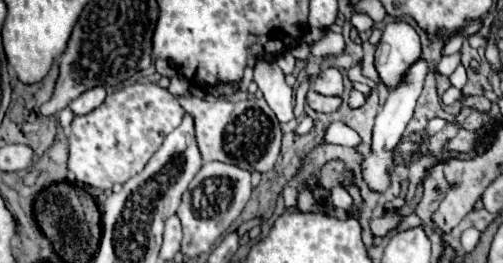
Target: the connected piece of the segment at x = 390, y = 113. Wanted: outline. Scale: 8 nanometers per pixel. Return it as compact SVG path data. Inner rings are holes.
M418 59L416 63L412 63L408 69L406 69L406 75L400 79L398 87L390 89L390 95L386 99L386 103L380 107L378 111L378 117L376 117L376 125L374 125L374 137L372 137L372 151L370 155L364 159L362 167L364 167L364 179L368 181L368 185L374 189L374 191L386 191L388 185L390 185L390 173L388 169L392 169L392 153L394 153L394 147L396 143L402 139L404 135L404 127L408 125L408 121L412 119L414 115L414 109L416 109L416 101L422 93L422 87L424 87L424 79L428 75L428 61L426 59Z

